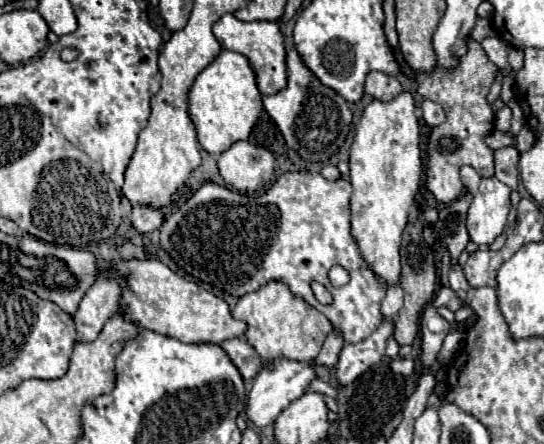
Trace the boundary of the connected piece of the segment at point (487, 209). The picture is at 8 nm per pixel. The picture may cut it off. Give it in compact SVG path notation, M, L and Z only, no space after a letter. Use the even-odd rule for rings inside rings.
M495 176L481 178L479 190L467 212L467 232L477 246L489 246L503 234L509 214L511 188Z

